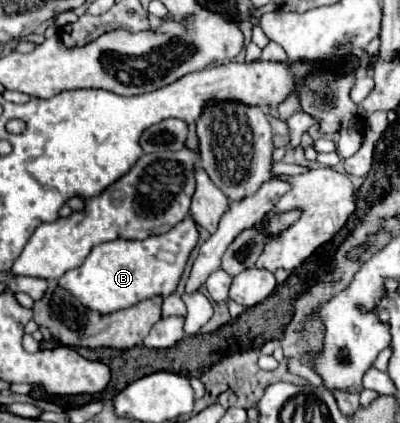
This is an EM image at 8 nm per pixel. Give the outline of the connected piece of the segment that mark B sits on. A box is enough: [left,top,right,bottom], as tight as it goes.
[57,219,199,313]

